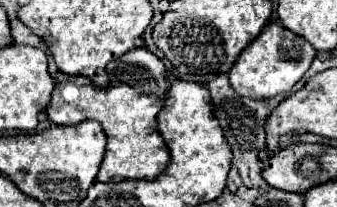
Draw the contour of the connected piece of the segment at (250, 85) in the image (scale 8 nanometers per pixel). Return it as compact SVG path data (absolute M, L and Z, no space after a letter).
M270 22L260 32L260 36L250 46L244 48L234 68L228 72L230 84L238 96L248 96L248 98L264 100L284 94L290 92L290 88L308 72L314 56L316 50L312 48L312 44L308 44L304 38L290 32L282 24Z

